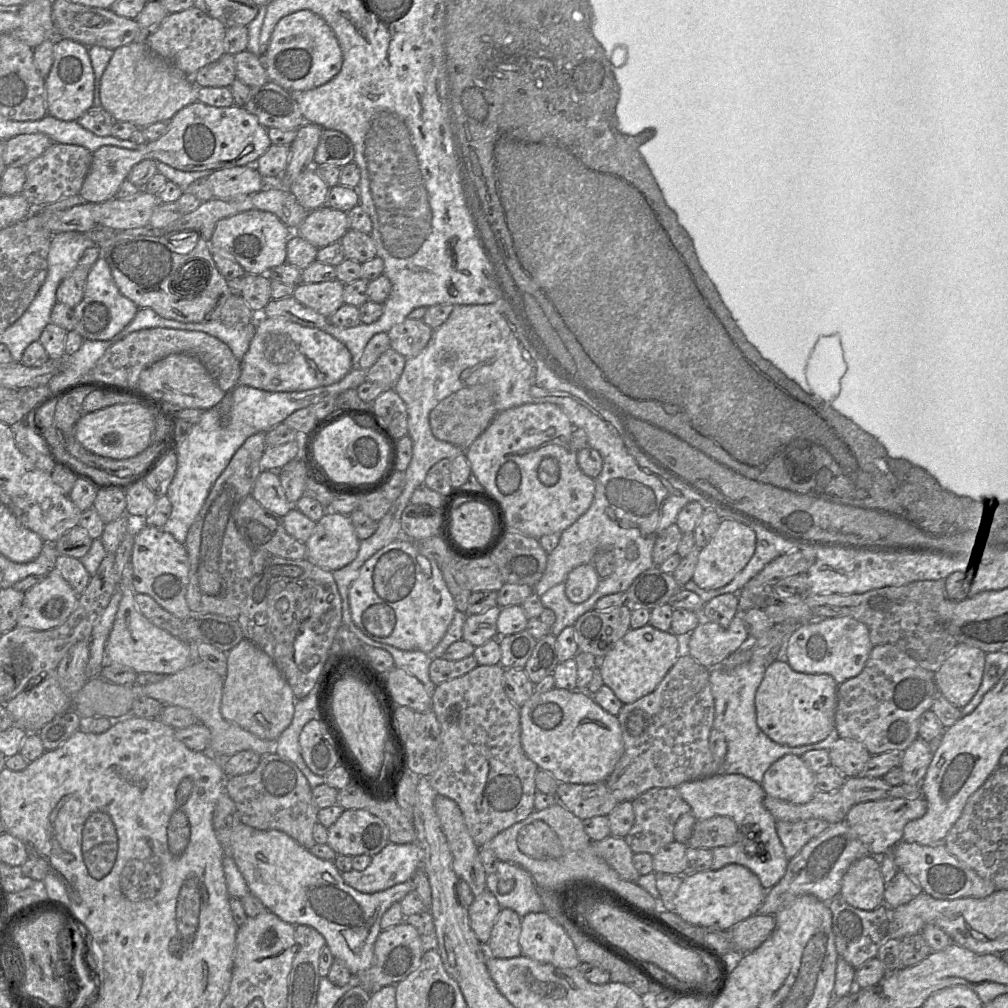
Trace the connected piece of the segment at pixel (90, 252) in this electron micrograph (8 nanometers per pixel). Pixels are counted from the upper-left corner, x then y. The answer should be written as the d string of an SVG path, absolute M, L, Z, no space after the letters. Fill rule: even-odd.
M98 246L89 247L84 252L76 268L60 283L57 288L56 299L59 303L74 308L81 302L84 295L87 276L98 258Z

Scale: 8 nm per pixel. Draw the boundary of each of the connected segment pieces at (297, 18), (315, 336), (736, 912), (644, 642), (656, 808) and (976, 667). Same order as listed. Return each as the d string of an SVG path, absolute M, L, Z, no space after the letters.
M300 10L278 21L263 55L263 63L270 81L287 91L306 91L334 78L341 70L343 56L328 24L310 10Z
M258 315L256 333L241 360L239 384L268 392L300 392L335 384L352 368L348 348L326 331Z
M731 863L718 870L684 875L674 899L676 912L686 922L703 927L728 930L757 913L766 895L759 878L748 868Z
M647 624L630 629L614 647L599 660L604 685L608 686L623 704L631 704L653 692L680 656L677 636Z
M652 788L632 801L634 824L624 838L634 854L649 853L654 855L658 850L675 841L674 828L678 819L691 813L690 805L681 797L677 788Z
M958 644L934 674L937 689L959 709L970 702L980 687L985 656L978 648Z

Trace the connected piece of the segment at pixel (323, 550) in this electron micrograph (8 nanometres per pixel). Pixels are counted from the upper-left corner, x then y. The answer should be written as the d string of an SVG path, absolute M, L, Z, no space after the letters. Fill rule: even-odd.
M326 511L305 542L306 558L313 564L335 571L350 564L357 556L360 540L349 515Z

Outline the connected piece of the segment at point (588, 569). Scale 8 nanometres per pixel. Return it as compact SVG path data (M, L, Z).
M592 564L579 565L568 574L564 582L565 594L572 603L580 604L594 593L600 579Z

